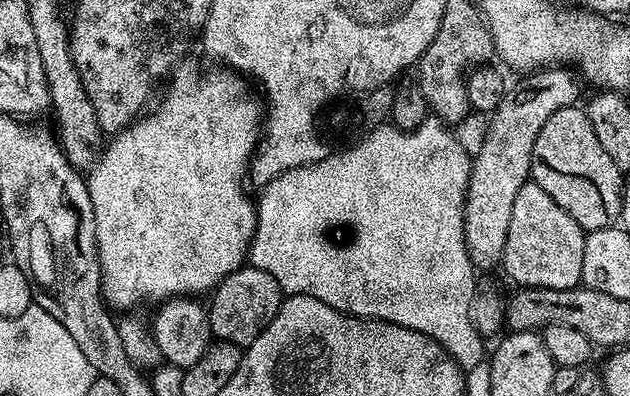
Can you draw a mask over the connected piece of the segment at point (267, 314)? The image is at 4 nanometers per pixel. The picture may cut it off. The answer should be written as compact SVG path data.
M250 264L240 266L225 276L225 280L210 295L211 306L209 302L206 311L212 335L220 342L232 342L241 348L250 346L273 320L273 316L277 316L284 297L283 289L277 280L273 280L273 276L269 276L269 272L261 272L261 268Z

